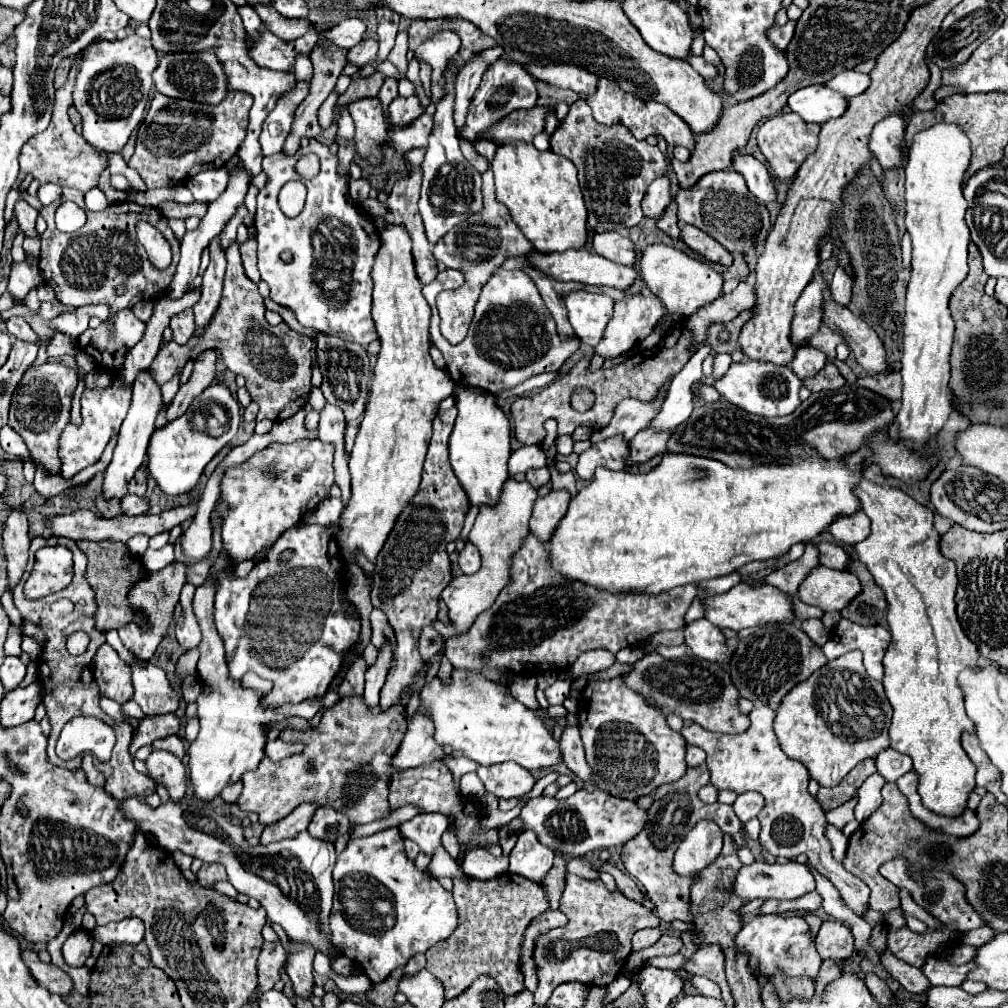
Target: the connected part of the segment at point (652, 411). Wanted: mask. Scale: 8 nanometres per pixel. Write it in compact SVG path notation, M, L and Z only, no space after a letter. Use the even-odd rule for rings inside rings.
M664 388L658 392L658 396L650 402L638 402L638 404L632 404L632 400L622 400L618 406L616 406L616 414L614 418L610 420L610 424L606 428L600 428L600 430L594 430L594 434L590 436L592 442L600 442L600 440L606 440L610 436L616 436L616 434L622 434L626 440L634 438L636 432L640 432L642 428L646 428L654 416L660 412L660 406L664 402Z

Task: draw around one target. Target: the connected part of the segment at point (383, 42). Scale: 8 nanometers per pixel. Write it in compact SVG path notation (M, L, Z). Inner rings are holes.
M376 6L376 18L378 18L378 40L380 40L380 50L378 50L378 60L386 60L388 52L394 46L394 38L400 26L400 14L392 12L386 6Z

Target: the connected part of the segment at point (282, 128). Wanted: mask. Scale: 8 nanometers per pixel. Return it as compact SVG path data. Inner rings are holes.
M298 82L292 92L278 100L278 106L272 110L268 120L262 126L260 144L264 156L278 154L284 148L284 140L290 134L290 126L294 120L294 108L304 100L308 94L308 82Z

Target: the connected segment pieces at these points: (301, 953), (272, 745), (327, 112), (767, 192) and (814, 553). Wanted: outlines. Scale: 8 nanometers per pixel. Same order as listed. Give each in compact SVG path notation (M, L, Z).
M290 944L292 958L288 962L288 976L292 980L294 996L300 1000L310 1000L314 988L314 974L312 974L312 960L314 952L308 946Z
M266 740L266 748L264 748L264 756L270 760L282 760L286 756L290 756L290 752L300 752L300 744L288 744L288 742L280 742L276 740Z
M333 90L318 110L318 121L324 129L327 129L332 124L334 106L338 96L338 93Z
M736 152L732 156L732 168L744 176L744 180L748 184L748 190L758 200L764 200L764 202L774 202L776 200L776 188L772 184L772 178L770 178L766 166L760 160L756 160L750 154Z
M812 542L806 544L806 552L802 554L802 558L798 558L796 562L788 562L786 566L782 568L776 568L774 572L770 572L764 582L766 584L772 584L774 588L778 588L780 592L784 594L796 594L800 582L804 580L804 576L814 568L818 566L818 550Z

